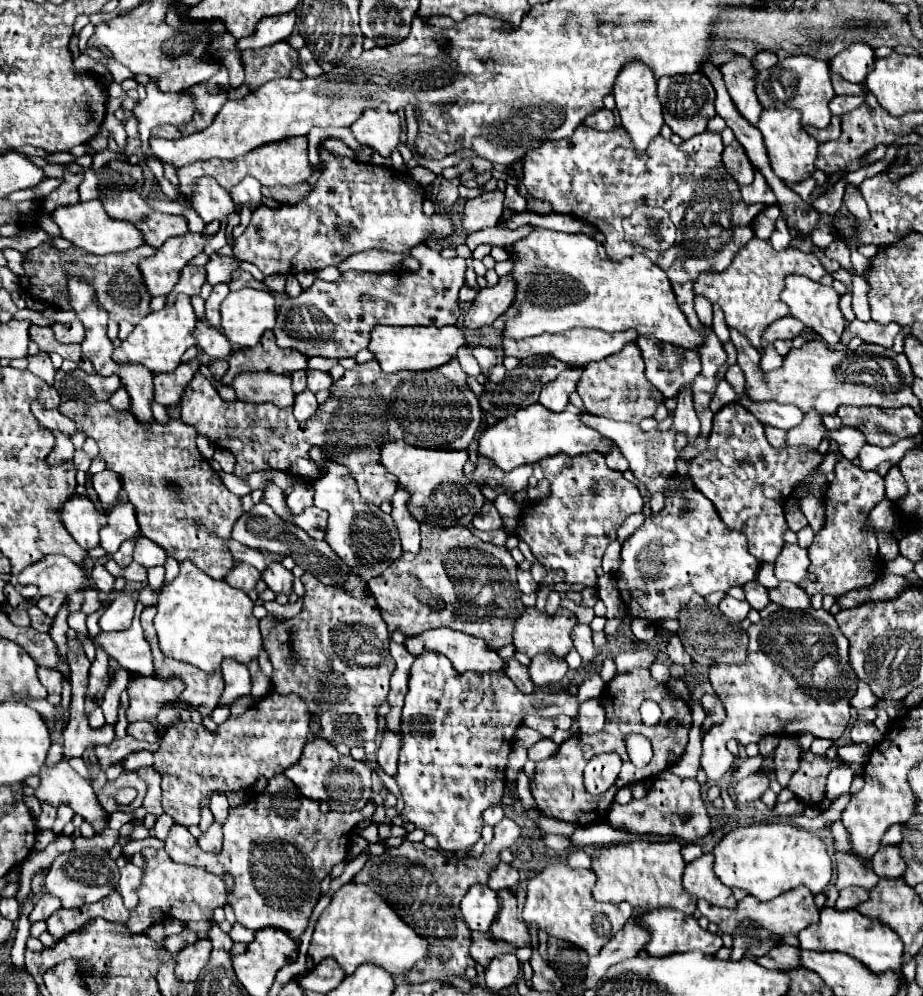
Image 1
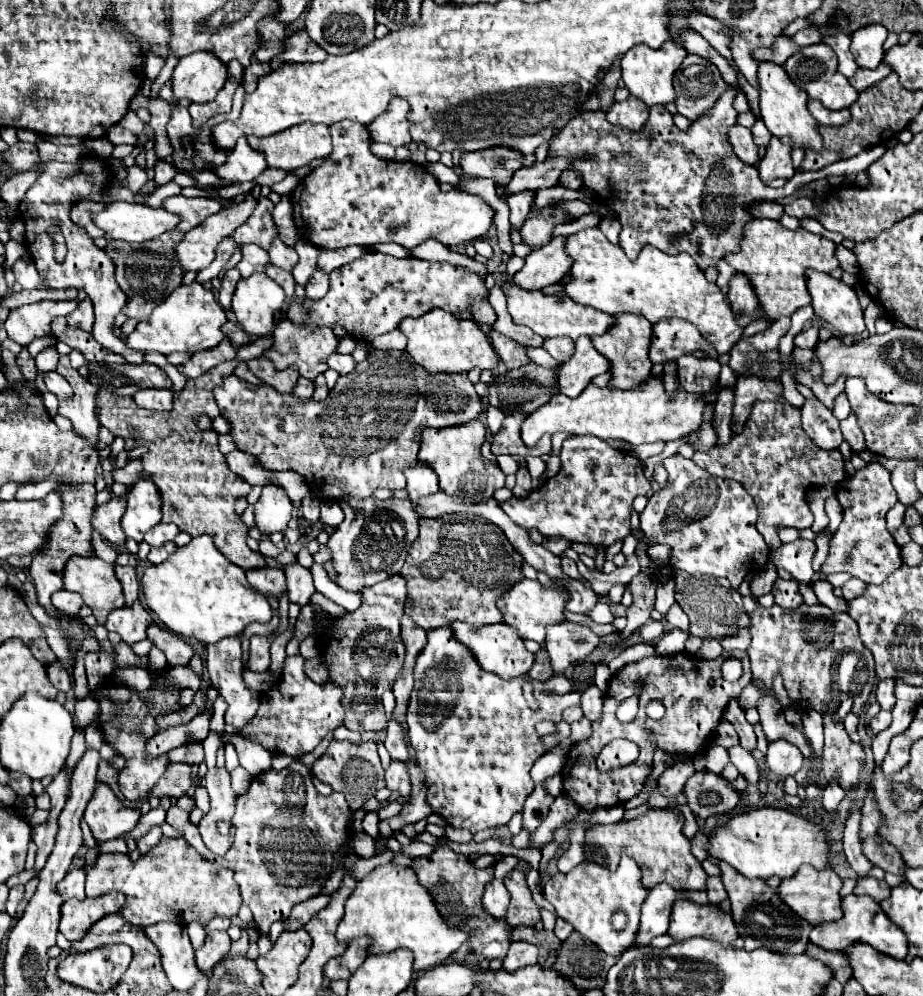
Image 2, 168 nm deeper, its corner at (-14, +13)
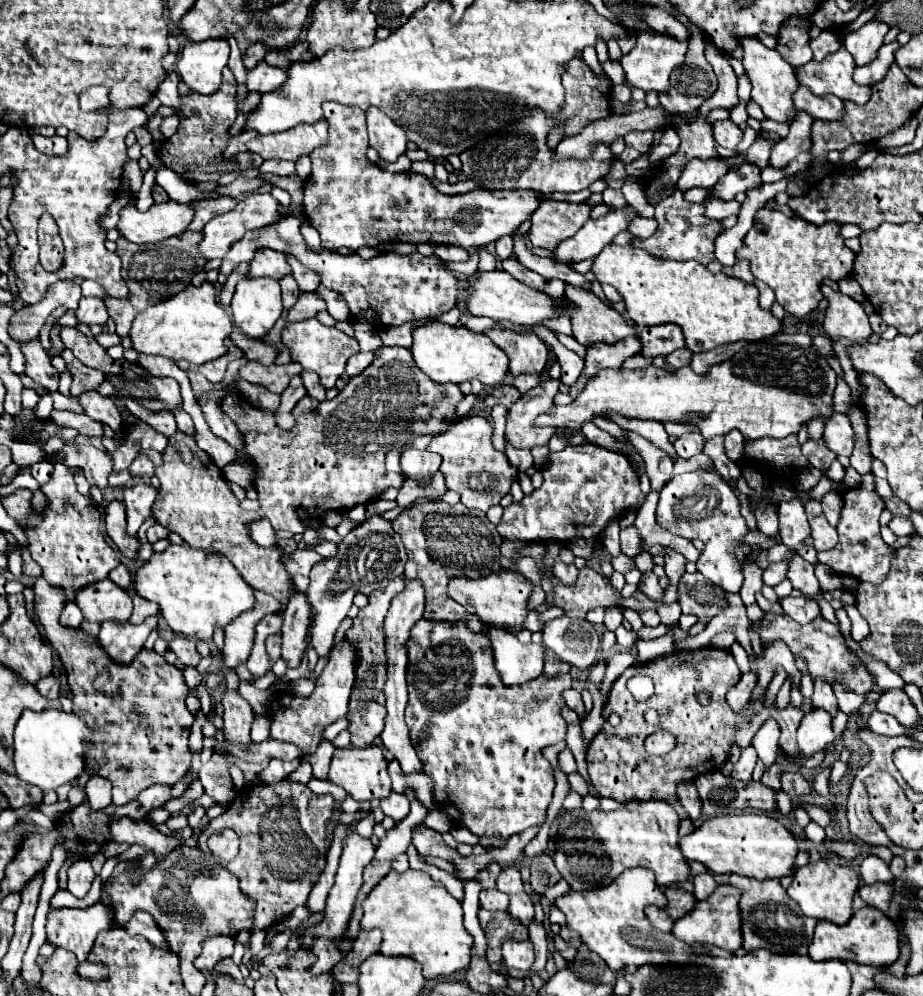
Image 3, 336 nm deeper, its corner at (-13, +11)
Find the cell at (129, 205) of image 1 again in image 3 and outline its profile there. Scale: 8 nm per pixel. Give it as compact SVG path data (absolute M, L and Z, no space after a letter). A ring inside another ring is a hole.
M216 197L216 199L204 199L204 201L192 201L194 207L194 219L188 225L190 231L202 231L202 227L220 213L232 211L236 207L236 199L232 197Z

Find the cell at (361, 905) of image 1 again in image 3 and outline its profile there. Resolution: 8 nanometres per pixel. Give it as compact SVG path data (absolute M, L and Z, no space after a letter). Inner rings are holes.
M390 871L366 897L364 901L364 917L360 921L360 929L370 931L370 929L380 929L384 939L380 945L382 955L406 955L416 959L422 965L422 975L426 979L430 977L448 977L470 963L470 947L472 947L472 937L462 925L462 905L458 899L454 899L440 883L434 883L430 875L424 871Z

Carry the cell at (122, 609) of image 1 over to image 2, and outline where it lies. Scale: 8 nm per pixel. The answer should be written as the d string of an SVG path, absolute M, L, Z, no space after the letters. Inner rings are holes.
M135 601L133 607L123 607L109 613L105 627L107 631L119 633L127 645L133 645L145 639L145 631L151 623L153 623L151 613L141 605L141 601Z

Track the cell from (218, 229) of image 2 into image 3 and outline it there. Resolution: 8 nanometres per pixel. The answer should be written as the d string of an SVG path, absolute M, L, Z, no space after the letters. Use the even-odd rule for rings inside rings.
M252 193L246 199L242 199L232 211L224 213L224 215L216 215L214 219L210 219L204 227L204 239L198 245L198 251L202 253L204 259L222 259L226 255L226 251L230 249L230 243L242 239L242 235L248 229L260 229L266 227L270 223L276 223L280 219L278 213L278 201L274 197L270 197L268 193Z

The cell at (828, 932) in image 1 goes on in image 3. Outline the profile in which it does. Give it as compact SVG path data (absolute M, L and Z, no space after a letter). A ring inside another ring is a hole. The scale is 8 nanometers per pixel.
M862 907L854 911L848 923L834 925L834 923L818 923L814 931L814 939L810 943L810 957L816 961L828 961L828 959L850 959L864 965L892 965L900 957L900 939L898 931L894 927L894 921L884 915L882 911L874 907Z

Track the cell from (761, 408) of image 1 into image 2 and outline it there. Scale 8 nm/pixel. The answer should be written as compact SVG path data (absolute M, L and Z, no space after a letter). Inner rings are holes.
M807 399L805 407L801 409L803 419L803 431L819 445L819 449L837 449L843 441L839 433L839 421L833 417L833 413L819 401L819 399Z

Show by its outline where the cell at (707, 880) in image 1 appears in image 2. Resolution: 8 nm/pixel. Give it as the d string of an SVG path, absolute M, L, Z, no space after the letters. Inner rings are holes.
M721 863L721 881L727 889L729 901L731 901L731 911L733 919L739 931L739 937L745 941L745 949L753 951L757 947L765 947L783 955L795 955L803 953L809 943L809 933L813 929L811 923L803 921L797 913L791 913L787 909L785 901L781 901L777 889L771 889L763 879L749 879L731 869L731 865Z

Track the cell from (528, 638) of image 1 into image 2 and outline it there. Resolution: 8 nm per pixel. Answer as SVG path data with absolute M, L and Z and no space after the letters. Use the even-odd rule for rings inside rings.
M521 579L515 583L507 593L497 597L497 609L503 615L503 623L513 627L521 639L533 639L537 643L545 641L545 629L547 625L563 621L563 611L567 603L567 591L563 587L545 587L539 581L533 579Z

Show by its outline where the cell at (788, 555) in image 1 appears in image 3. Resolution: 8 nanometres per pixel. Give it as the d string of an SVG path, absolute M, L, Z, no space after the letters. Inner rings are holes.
M794 555L792 561L788 563L786 577L794 585L794 589L800 589L810 599L814 599L818 595L818 591L820 591L818 579L814 575L814 567L806 559L802 559L800 555Z

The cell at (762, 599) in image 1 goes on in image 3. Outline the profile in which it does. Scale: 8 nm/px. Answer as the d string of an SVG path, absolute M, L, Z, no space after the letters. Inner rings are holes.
M784 597L780 599L780 605L784 609L786 615L790 615L794 621L798 623L810 623L814 617L820 615L820 607L816 601L812 599L804 599L804 597Z

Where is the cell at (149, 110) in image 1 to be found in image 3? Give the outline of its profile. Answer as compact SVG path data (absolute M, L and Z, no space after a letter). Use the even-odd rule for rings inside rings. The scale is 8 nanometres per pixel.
M224 39L206 43L186 43L178 57L178 73L182 81L200 95L212 95L222 83L222 69L228 63L230 47Z

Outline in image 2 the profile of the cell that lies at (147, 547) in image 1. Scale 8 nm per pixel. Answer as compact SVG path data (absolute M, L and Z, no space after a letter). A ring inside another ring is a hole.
M159 523L159 525L155 525L153 529L149 529L145 533L145 541L151 547L161 547L165 541L173 541L177 533L179 533L177 525L173 525L173 523Z

